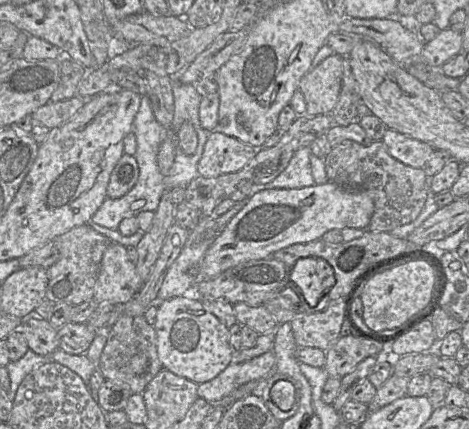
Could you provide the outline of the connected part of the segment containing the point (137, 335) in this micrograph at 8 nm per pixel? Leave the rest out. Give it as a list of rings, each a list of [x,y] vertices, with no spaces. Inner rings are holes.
[[[122,314],[107,333],[106,344],[100,356],[98,370],[106,380],[127,384],[132,393],[142,394],[148,383],[163,370],[157,352],[157,337],[154,326],[146,322],[143,316],[131,317]],[[144,353],[149,361],[147,371],[134,375],[121,371],[121,367],[134,355]]]

